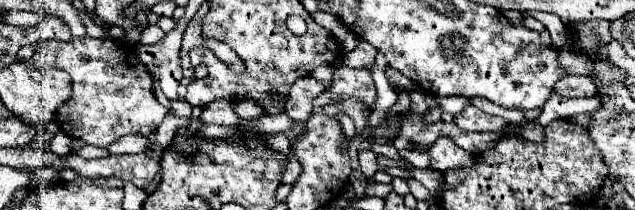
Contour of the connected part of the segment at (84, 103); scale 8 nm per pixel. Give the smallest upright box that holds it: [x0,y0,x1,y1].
[27,36,167,148]

